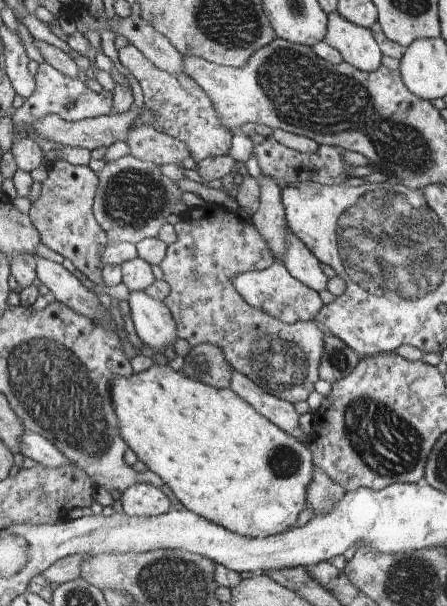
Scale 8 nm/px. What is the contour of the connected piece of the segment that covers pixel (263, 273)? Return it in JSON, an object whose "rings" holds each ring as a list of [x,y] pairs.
{"rings":[[[275,260],[268,268],[237,274],[232,281],[236,290],[249,305],[286,324],[309,320],[313,322],[324,305],[317,291],[294,278],[292,272],[278,260]]]}

